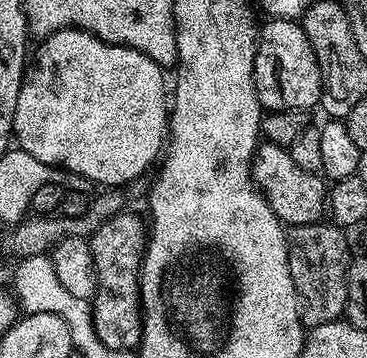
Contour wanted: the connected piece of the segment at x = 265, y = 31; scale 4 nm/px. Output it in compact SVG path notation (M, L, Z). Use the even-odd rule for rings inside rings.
M270 19L267 20L267 25L264 24L259 28L258 31L258 46L256 47L256 55L254 56L254 86L256 87L256 95L258 101L262 104L263 110L273 111L276 109L304 109L307 111L313 110L321 102L322 99L322 72L318 66L318 60L316 55L312 51L312 47L308 43L308 39L304 35L301 24L294 19Z

